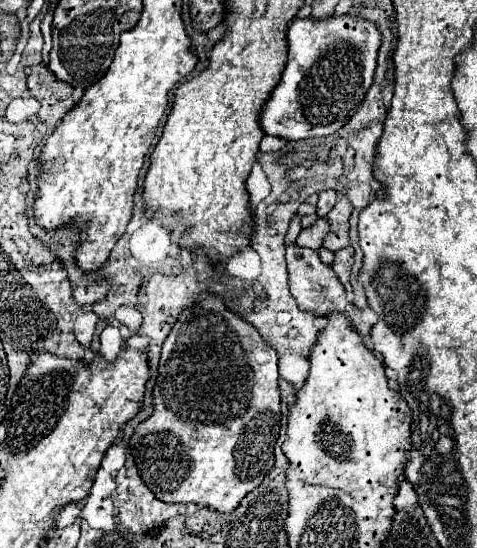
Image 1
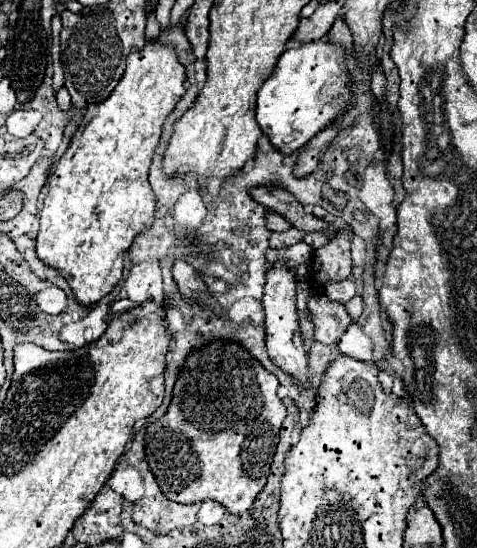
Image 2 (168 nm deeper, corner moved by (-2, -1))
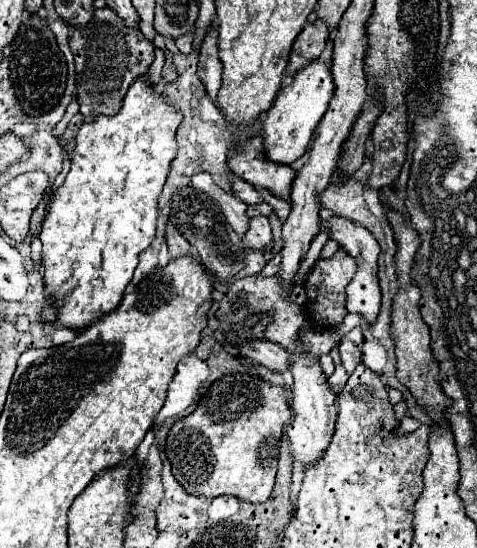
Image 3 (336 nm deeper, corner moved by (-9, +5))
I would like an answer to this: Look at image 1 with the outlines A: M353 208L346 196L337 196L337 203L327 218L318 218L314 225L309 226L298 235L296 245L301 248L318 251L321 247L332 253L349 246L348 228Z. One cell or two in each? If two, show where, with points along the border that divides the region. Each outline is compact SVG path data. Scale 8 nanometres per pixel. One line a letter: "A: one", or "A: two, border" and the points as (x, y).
A: two, border (327, 218), (328, 229), (321, 240), (322, 246)

